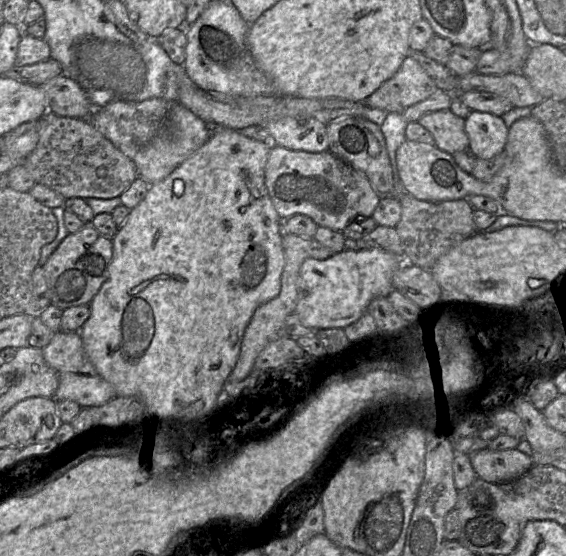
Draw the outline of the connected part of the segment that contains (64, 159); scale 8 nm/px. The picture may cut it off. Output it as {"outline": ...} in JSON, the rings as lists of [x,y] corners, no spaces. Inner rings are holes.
{"outline":[[[48,111],[39,121],[39,141],[33,152],[23,160],[23,166],[37,184],[48,186],[65,199],[111,199],[120,196],[139,176],[133,160],[88,120]]]}

